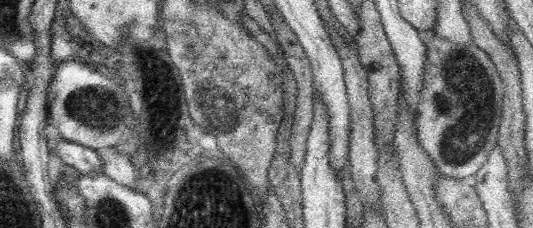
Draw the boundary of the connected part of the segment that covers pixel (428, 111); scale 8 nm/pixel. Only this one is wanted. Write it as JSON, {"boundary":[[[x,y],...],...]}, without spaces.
{"boundary":[[[434,37],[425,41],[425,66],[414,127],[418,146],[431,158],[435,171],[460,180],[482,168],[487,155],[496,146],[503,86],[487,55],[470,45],[453,45]]]}

